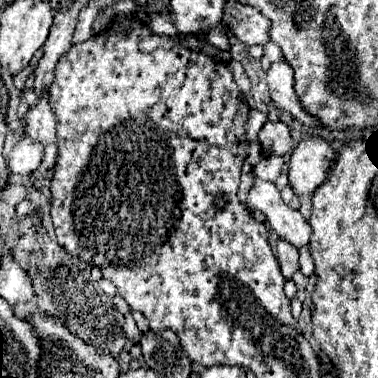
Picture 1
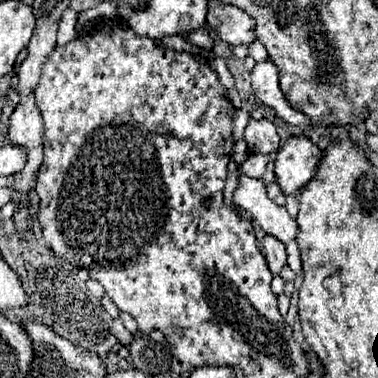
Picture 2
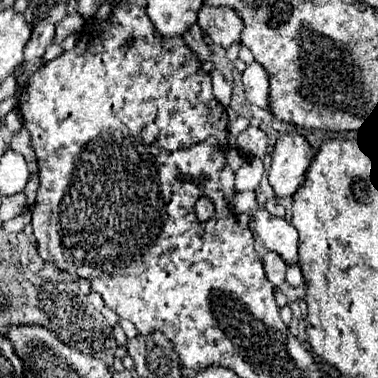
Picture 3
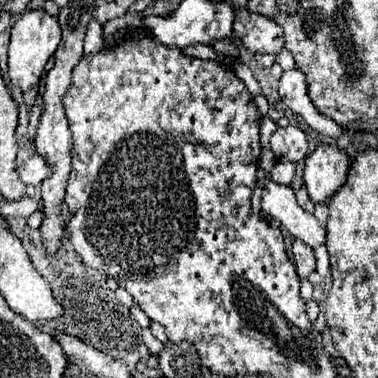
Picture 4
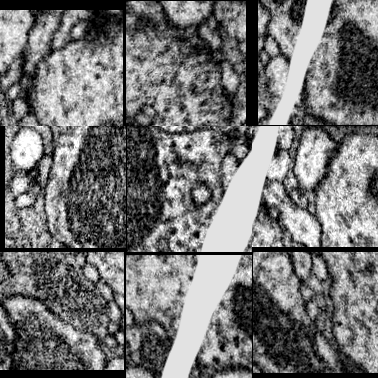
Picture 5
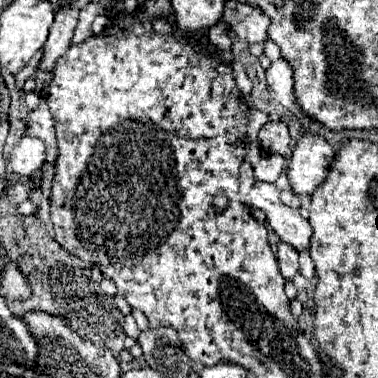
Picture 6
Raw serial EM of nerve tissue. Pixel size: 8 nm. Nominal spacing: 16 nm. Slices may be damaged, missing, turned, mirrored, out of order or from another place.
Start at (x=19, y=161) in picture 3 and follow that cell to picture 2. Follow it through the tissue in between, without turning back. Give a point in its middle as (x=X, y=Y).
(x=11, y=159)

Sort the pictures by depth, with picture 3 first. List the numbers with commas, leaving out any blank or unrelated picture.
3, 5, 6, 1, 2, 4

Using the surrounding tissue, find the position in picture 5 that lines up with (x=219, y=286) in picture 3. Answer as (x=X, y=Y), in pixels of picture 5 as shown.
(x=247, y=287)

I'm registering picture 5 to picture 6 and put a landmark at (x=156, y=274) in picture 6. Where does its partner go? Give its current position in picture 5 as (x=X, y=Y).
(x=140, y=271)

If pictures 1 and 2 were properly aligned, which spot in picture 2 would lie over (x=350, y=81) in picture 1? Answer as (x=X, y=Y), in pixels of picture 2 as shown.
(x=335, y=78)

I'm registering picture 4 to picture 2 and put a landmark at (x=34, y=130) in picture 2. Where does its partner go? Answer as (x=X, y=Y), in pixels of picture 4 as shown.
(x=62, y=139)

